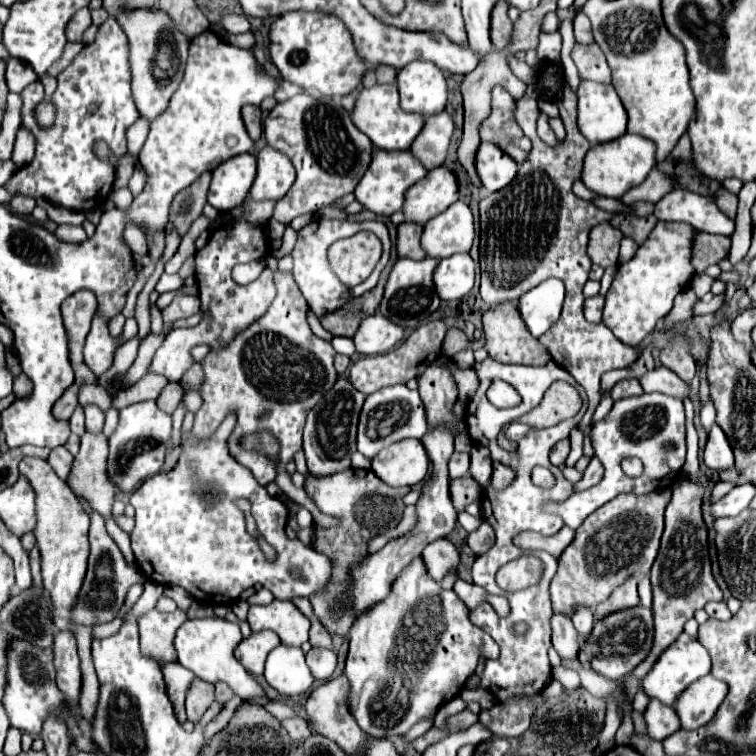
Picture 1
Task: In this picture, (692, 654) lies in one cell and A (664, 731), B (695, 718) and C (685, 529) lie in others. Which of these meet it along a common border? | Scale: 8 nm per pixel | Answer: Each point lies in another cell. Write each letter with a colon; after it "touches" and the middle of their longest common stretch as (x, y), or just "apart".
A: touches (662, 701)
B: touches (689, 685)
C: touches (660, 656)

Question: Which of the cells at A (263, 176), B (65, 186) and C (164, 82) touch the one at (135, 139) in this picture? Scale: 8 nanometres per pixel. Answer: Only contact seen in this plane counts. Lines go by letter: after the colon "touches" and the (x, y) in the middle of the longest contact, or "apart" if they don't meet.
A: apart
B: touches (125, 135)
C: touches (145, 120)

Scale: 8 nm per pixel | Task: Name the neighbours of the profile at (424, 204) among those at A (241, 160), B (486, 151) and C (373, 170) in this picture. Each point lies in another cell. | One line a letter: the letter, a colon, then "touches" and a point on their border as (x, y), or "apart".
A: apart
B: apart
C: touches (410, 187)

